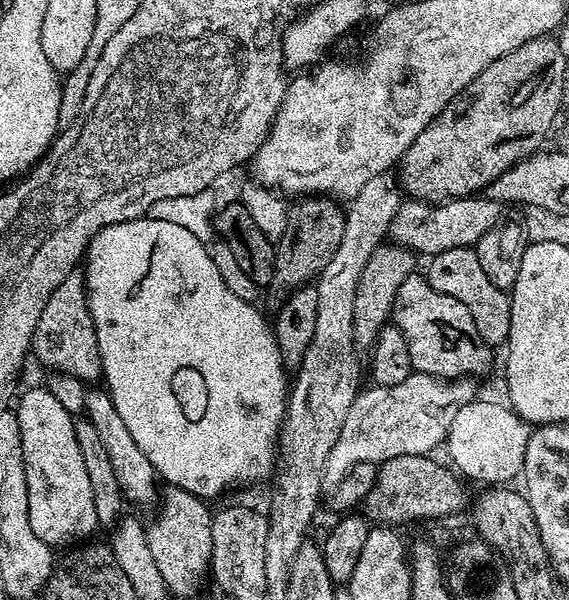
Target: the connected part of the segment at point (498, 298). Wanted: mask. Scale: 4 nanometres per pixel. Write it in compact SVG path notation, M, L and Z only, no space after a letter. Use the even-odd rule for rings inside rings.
M471 247L446 249L442 253L431 256L427 263L428 284L434 289L438 289L438 293L446 293L446 297L454 297L454 301L462 301L462 305L466 305L466 309L470 309L470 317L474 317L474 325L478 329L482 341L486 341L490 345L507 344L512 300L509 292L498 289L490 282L490 277L486 277L475 250Z

